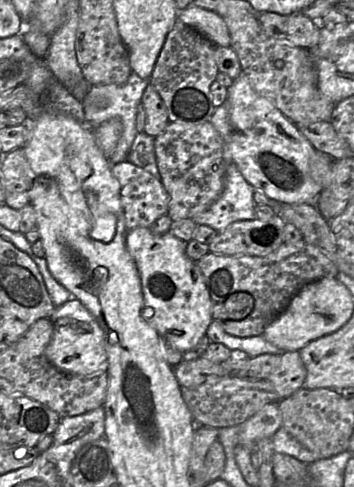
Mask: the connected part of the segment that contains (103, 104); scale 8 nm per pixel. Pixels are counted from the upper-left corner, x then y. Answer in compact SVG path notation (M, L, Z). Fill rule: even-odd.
M132 72L126 83L91 85L89 91L82 100L82 106L88 127L91 129L98 127L100 124L111 118L119 118L123 129L122 134L117 142L114 151L111 154L111 164L117 164L126 161L132 143L138 133L135 128L135 117L139 104L142 101L144 90L149 84L149 80L140 78L136 73Z

